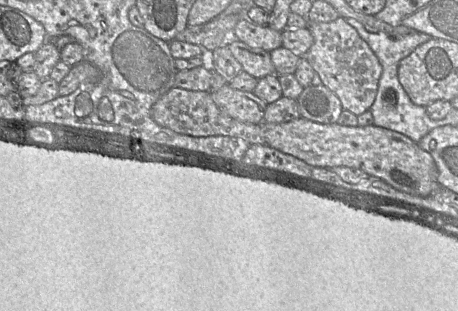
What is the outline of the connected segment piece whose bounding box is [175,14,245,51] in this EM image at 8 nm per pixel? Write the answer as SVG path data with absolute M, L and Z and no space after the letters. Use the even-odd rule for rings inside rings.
M244 15L218 16L209 22L187 26L182 32L177 34L175 39L196 44L203 50L213 51L216 48L226 44L231 37L236 23L245 18Z

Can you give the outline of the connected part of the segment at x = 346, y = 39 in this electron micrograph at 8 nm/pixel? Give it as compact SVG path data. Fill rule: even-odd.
M341 16L332 22L309 23L308 29L314 41L305 57L322 84L338 97L343 110L356 116L369 110L374 103L382 75L381 63L370 46Z

